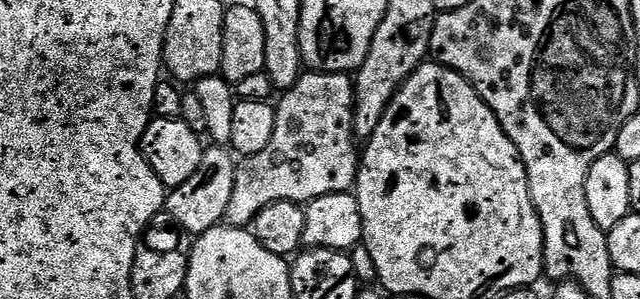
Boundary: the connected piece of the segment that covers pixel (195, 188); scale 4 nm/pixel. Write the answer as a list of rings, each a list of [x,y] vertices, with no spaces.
[[[213,144],[210,147],[210,150],[209,147],[202,149],[201,163],[195,176],[191,176],[191,180],[187,180],[181,186],[172,187],[165,199],[168,217],[190,236],[202,234],[222,225],[225,222],[227,204],[231,204],[231,192],[235,192],[238,163],[233,162],[234,155],[224,145]]]

